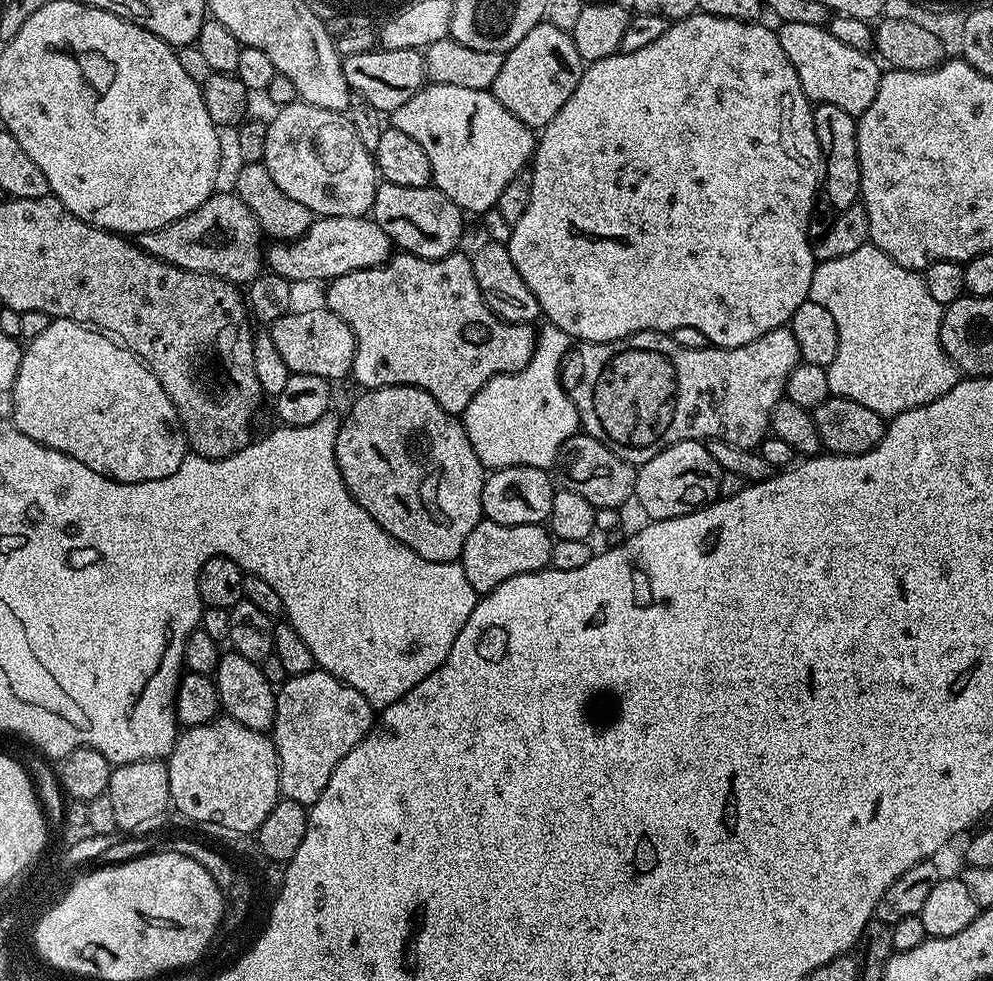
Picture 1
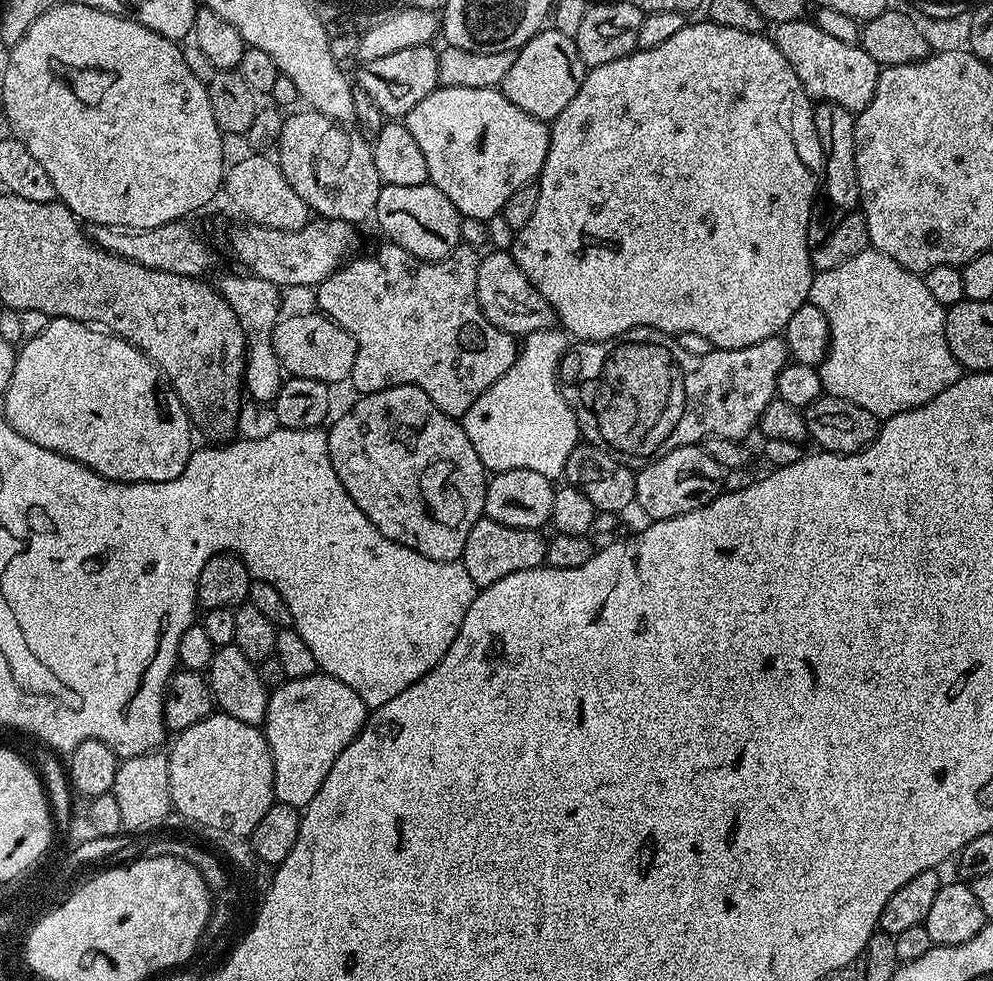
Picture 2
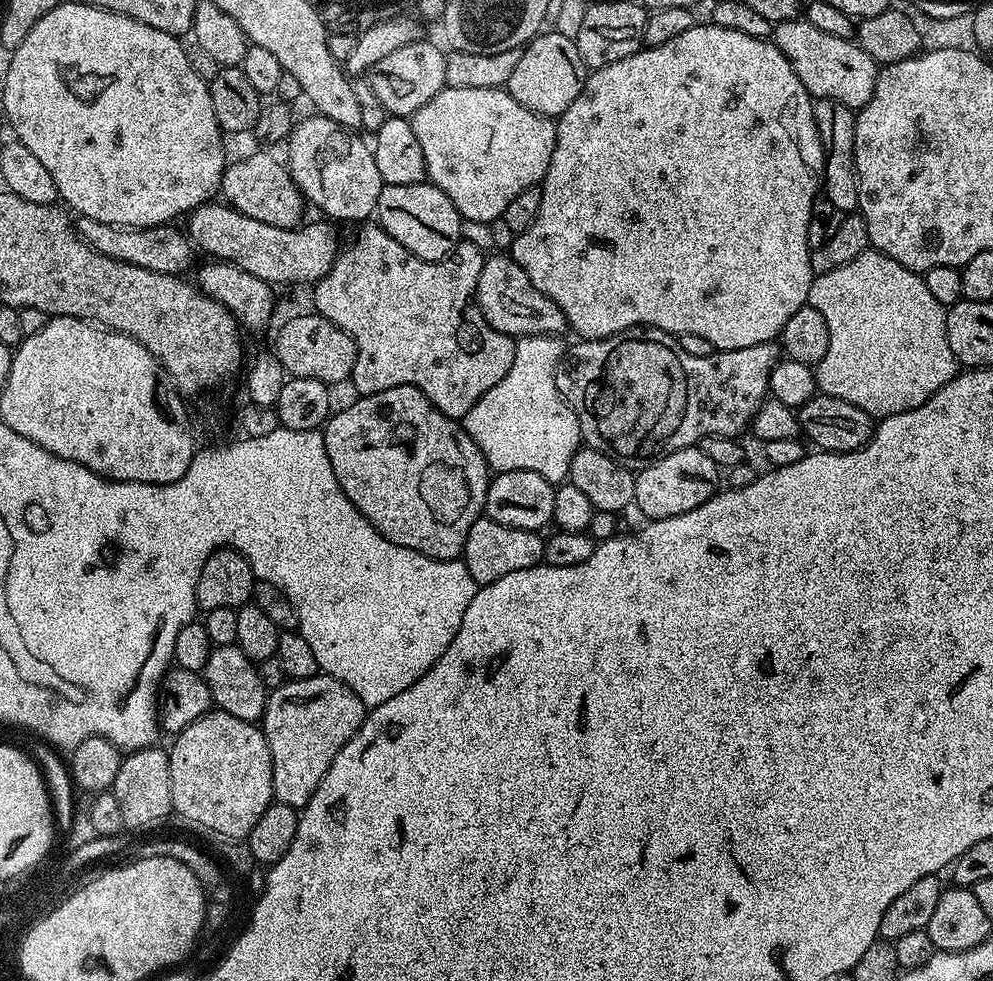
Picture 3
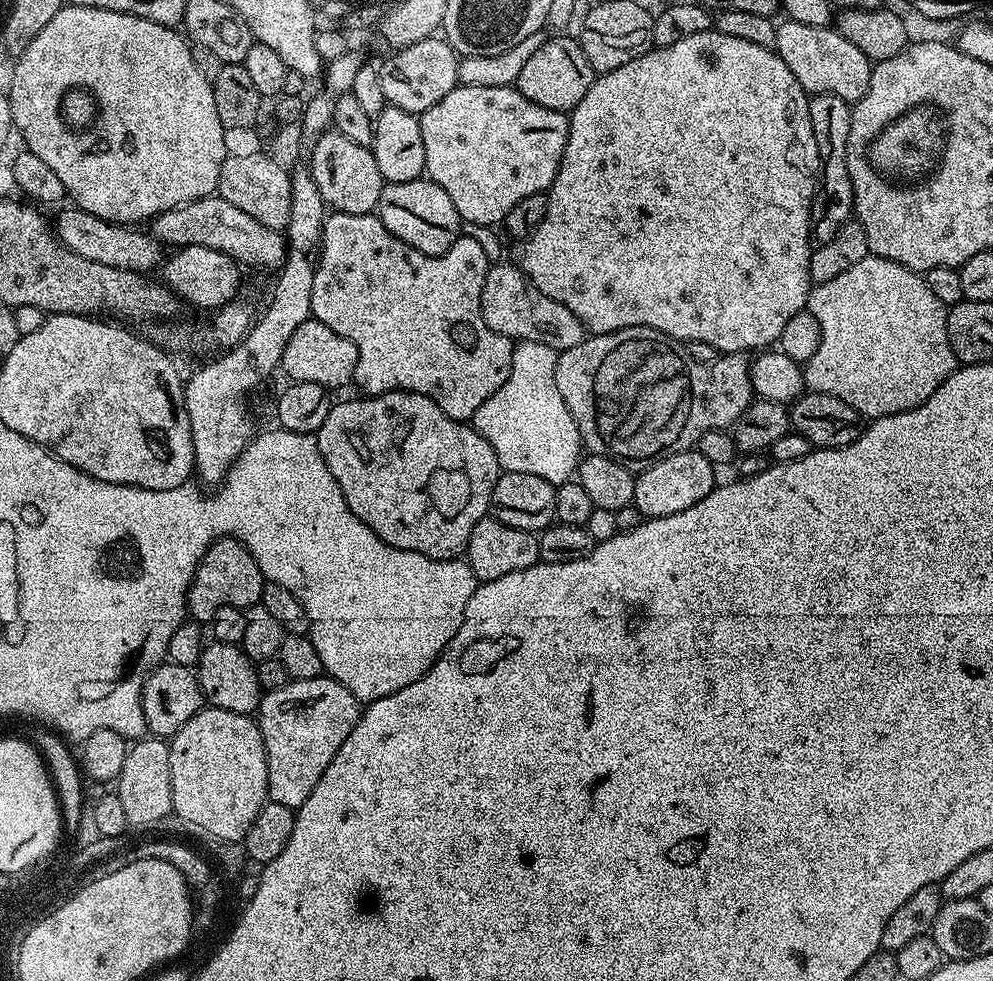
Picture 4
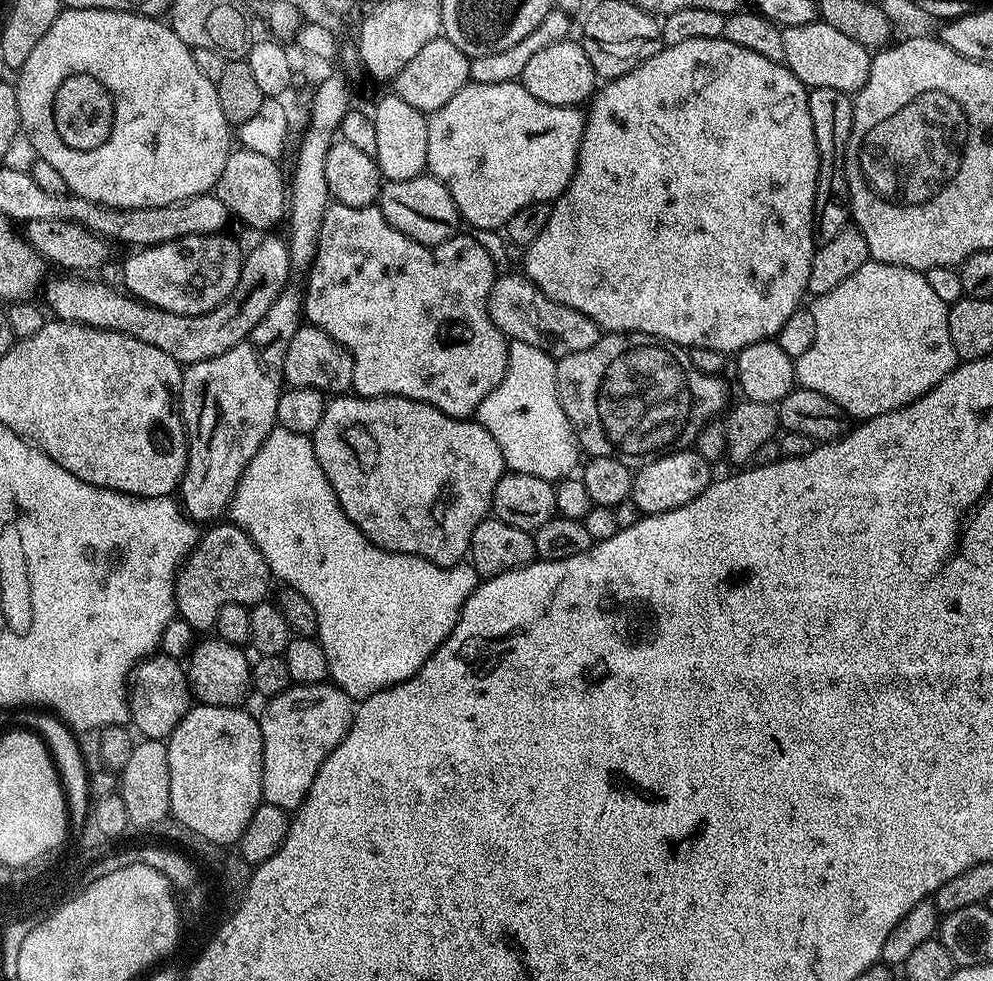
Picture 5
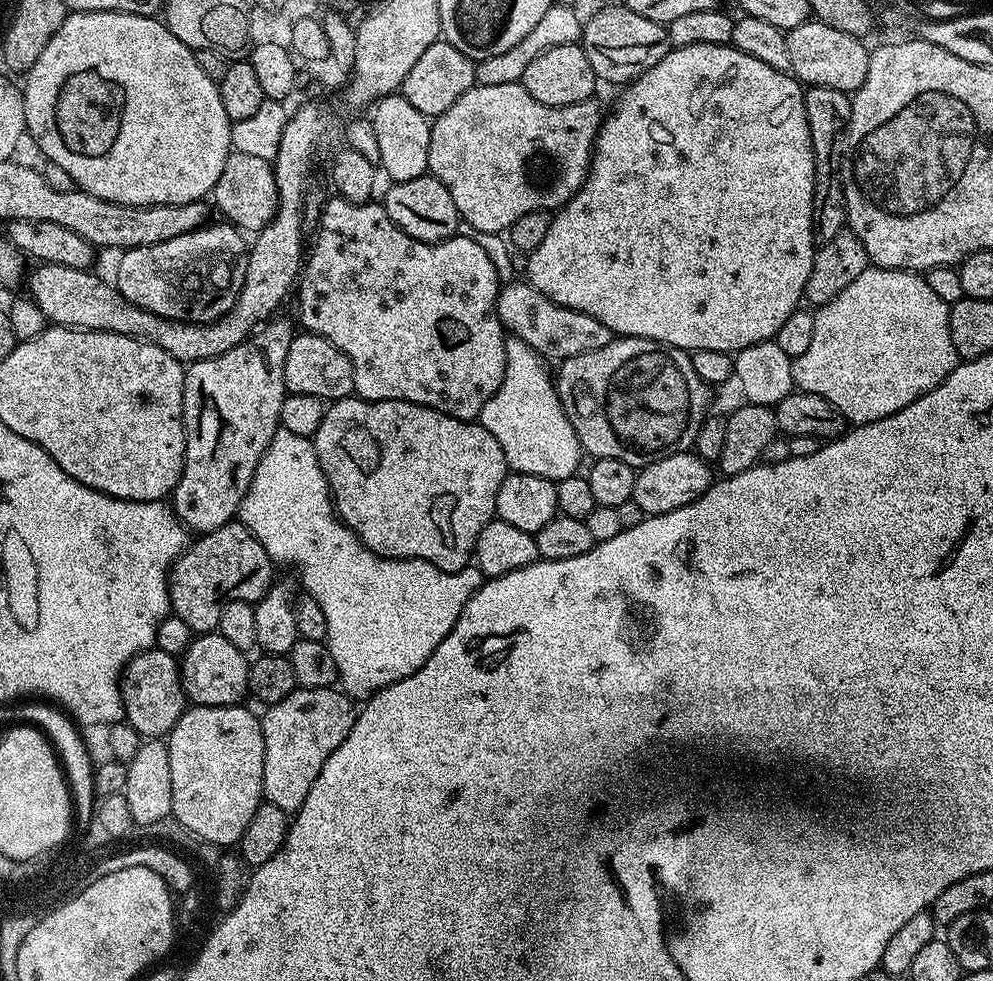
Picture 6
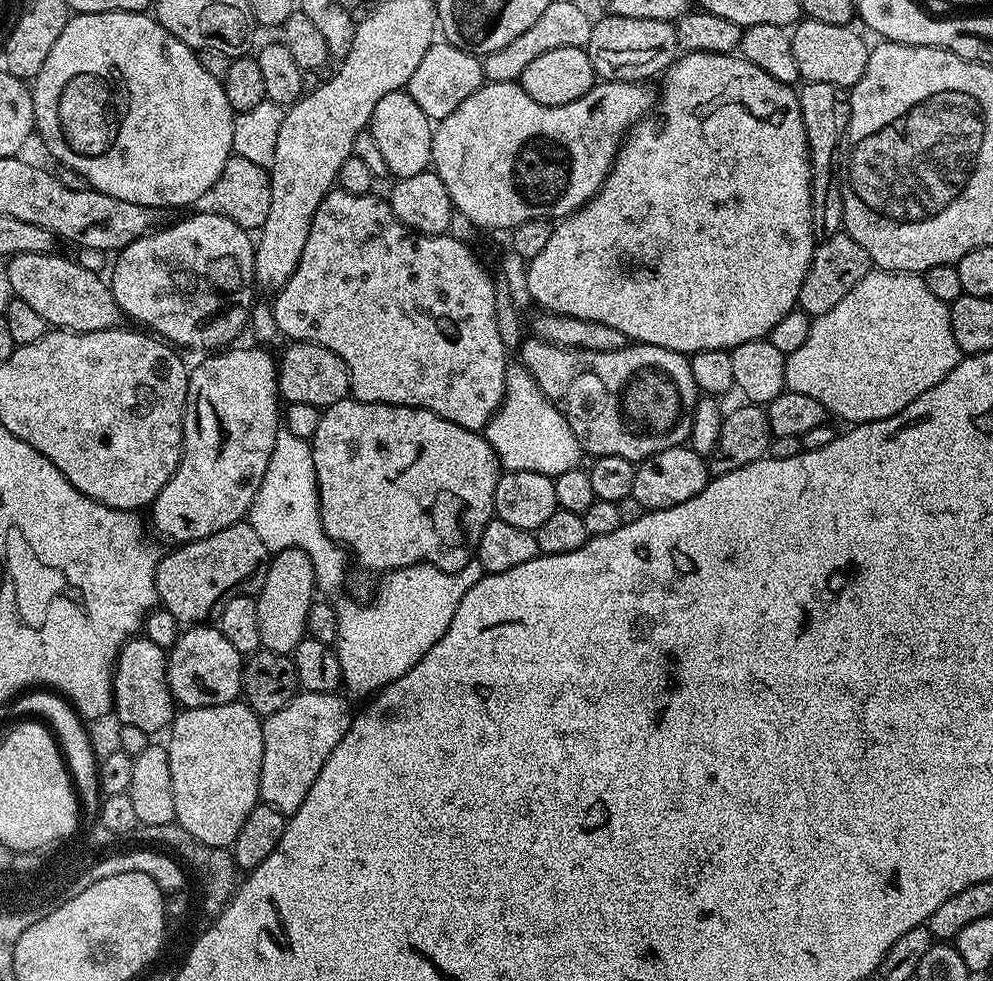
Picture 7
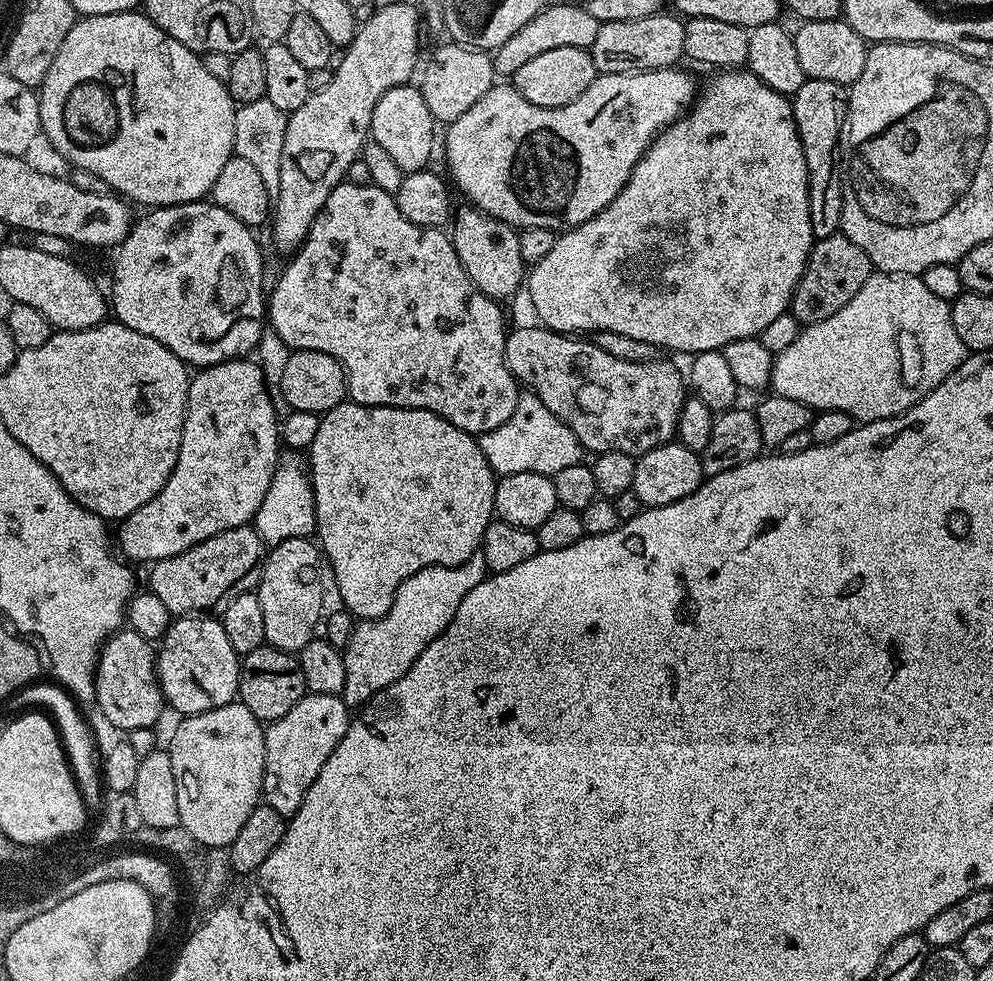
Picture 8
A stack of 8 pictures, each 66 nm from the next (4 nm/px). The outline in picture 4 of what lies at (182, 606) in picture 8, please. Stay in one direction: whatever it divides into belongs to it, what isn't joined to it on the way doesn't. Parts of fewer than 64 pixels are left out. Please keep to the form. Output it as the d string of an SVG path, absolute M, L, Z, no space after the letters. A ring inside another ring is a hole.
M223 536L208 547L196 568L192 585L188 587L187 615L197 622L210 622L221 606L251 608L260 603L265 583L254 554L250 554L250 550L233 536Z

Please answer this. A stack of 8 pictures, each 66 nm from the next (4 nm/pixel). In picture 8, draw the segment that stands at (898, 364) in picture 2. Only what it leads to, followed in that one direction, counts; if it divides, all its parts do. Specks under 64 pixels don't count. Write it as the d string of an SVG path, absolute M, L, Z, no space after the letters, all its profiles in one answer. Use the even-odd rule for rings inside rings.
M876 272L869 276L868 281L862 286L862 290L858 290L858 294L854 294L854 298L850 298L850 302L846 302L846 306L842 306L842 310L838 310L838 314L830 314L830 318L822 318L822 322L814 322L801 327L796 340L786 347L786 350L782 350L774 356L770 388L775 395L782 398L794 398L794 402L802 402L810 409L822 412L842 410L846 414L850 414L853 421L869 424L875 420L900 416L906 410L913 408L923 396L930 394L930 390L934 390L947 376L954 374L954 370L958 370L958 366L962 366L962 362L967 360L969 355L962 338L958 338L958 333L954 331L952 306L949 301L937 298L926 287L926 282L920 276L894 276L887 272Z

